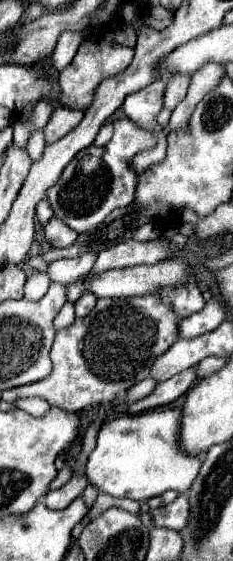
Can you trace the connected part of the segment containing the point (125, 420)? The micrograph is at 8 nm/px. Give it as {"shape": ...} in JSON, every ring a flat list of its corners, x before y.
{"shape":[[150,410,144,414,124,414,104,422,98,432,96,448,88,456,86,478,98,492,114,498,150,500,166,490,186,492,200,472,202,460,186,456,178,446,180,410]]}

